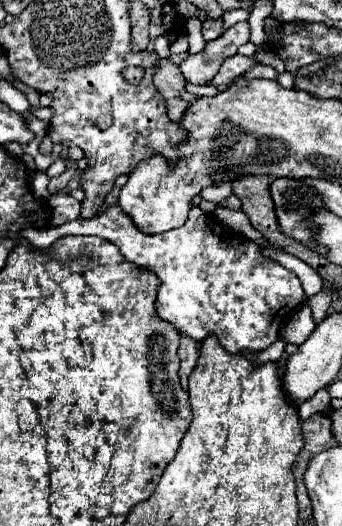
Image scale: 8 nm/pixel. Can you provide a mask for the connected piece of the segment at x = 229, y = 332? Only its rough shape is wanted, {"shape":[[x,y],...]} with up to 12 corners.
{"shape":[[200,208],[144,236],[104,214],[20,230],[32,246],[100,236],[156,272],[156,310],[230,354],[268,348],[306,302],[294,272]]}

